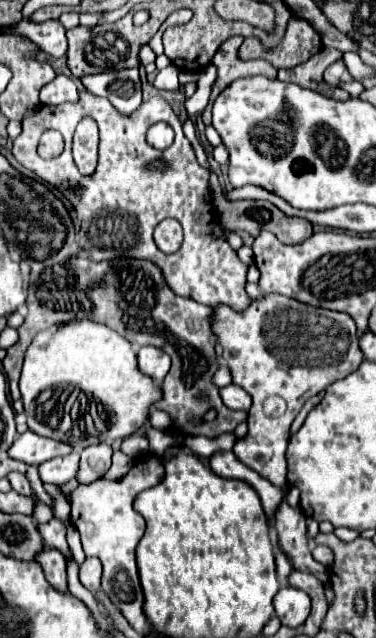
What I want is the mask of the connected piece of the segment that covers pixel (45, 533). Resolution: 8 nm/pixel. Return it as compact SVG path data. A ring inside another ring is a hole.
M53 518L53 520L47 522L47 524L39 524L39 534L43 536L43 542L45 542L45 544L55 546L57 550L61 550L65 558L71 554L71 552L69 552L69 546L67 546L67 540L65 540L67 522L63 522L63 520L59 520L59 518Z

